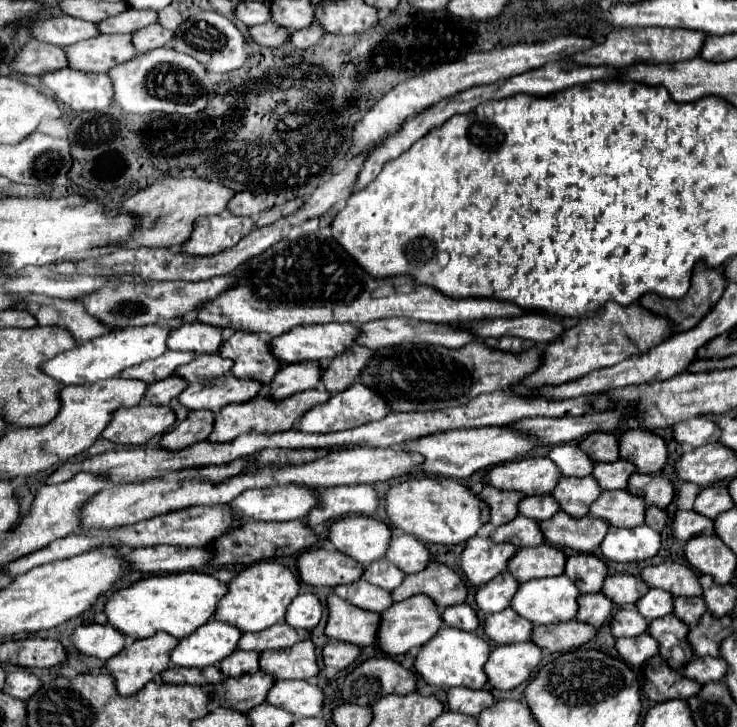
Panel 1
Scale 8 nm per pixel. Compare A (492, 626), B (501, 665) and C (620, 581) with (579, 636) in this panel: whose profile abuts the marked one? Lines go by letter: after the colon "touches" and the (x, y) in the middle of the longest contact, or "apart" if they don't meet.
A: touches (532, 632)
B: touches (539, 646)
C: apart

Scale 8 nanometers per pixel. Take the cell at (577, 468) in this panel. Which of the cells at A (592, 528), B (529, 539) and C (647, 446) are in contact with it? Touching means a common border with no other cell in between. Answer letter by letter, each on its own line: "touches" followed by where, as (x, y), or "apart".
A: apart
B: apart
C: apart

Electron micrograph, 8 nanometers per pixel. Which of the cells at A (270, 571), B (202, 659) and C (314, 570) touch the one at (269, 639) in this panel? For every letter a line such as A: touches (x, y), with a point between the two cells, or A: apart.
A: touches (263, 629)
B: touches (239, 641)
C: apart

